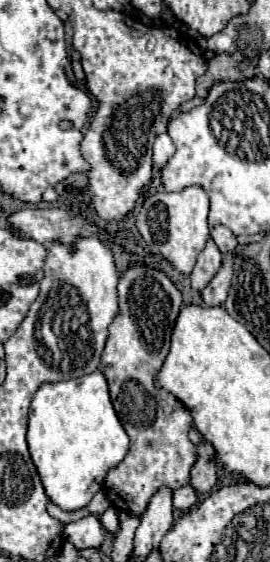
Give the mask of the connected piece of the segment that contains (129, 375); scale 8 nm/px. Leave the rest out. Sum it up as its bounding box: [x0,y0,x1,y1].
[101,264,197,514]

